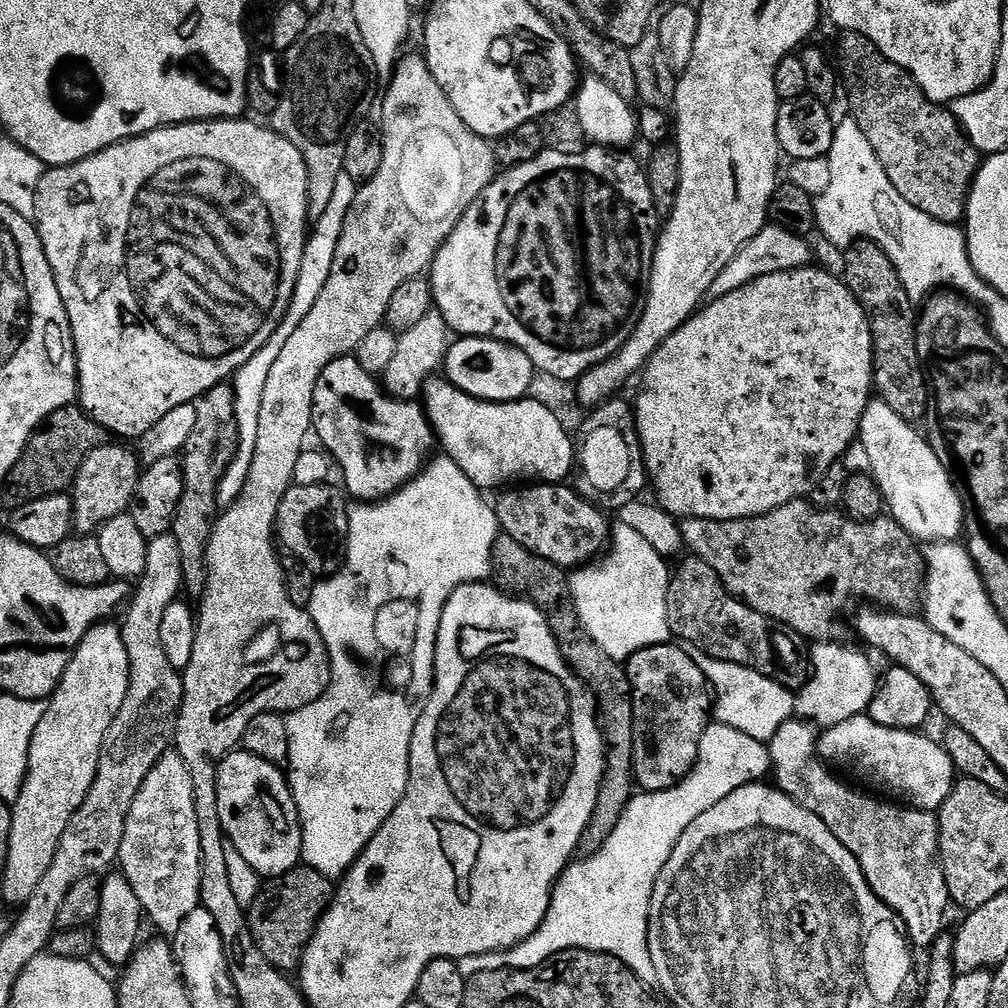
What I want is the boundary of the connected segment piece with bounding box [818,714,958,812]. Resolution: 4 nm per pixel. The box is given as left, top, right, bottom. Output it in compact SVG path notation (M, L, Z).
M863 714L823 729L818 751L821 760L835 766L841 773L853 772L862 783L869 784L864 785L869 789L892 791L897 796L893 797L905 805L924 812L936 812L946 802L958 773L943 743L936 741L935 744L930 737L920 735L924 734L906 728L878 726L878 722Z

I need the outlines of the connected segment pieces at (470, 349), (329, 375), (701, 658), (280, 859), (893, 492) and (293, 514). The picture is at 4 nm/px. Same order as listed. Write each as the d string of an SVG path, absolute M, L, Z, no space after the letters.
M478 336L457 339L449 347L448 355L444 357L442 372L455 388L462 390L467 396L490 400L493 404L507 404L509 400L525 399L531 393L528 391L532 388L532 376L534 377L530 358L526 358L521 348L515 348L513 344L503 344L501 340L489 340Z
M349 354L347 356L340 356L334 362L330 362L330 366L326 366L322 370L322 378L318 378L318 386L314 386L314 406L312 407L312 426L314 429L314 436L317 436L324 445L322 445L323 451L330 454L331 459L338 467L344 471L344 484L342 488L345 493L353 501L356 502L375 502L377 500L383 500L384 497L392 495L393 492L399 490L402 485L407 484L408 481L414 479L419 474L420 469L424 467L426 461L429 459L432 444L434 448L434 433L432 431L431 424L428 423L428 417L420 406L392 406L396 408L388 408L390 405L390 397L383 387L377 386L376 388L372 384L364 384L366 381L366 374L362 370L362 366L358 363L355 355Z
M685 639L678 643L694 659L708 680L712 693L712 714L717 723L732 726L750 735L750 738L769 743L781 726L791 719L793 693L778 680L750 670L749 667L738 666L737 663L722 662Z
M233 750L216 764L218 818L232 852L242 854L261 878L286 874L302 860L302 826L287 775L277 765L243 750Z
M869 400L862 414L858 441L870 457L870 475L880 487L891 519L896 520L917 542L956 542L964 531L964 504L952 480L927 439L915 432L886 402Z
M331 483L318 486L293 484L286 490L276 511L275 535L282 548L284 543L283 551L295 560L302 561L306 570L310 570L317 578L330 577L344 567L348 543L350 504L339 487L336 487L337 489L332 487Z

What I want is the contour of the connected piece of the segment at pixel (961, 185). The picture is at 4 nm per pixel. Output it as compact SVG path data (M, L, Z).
M844 32L841 37L835 59L843 91L848 91L851 119L858 122L870 146L874 146L874 154L878 154L890 182L894 182L894 190L910 206L918 206L922 214L959 225L968 205L968 191L982 163L981 153L964 135L951 111L926 98L915 78L890 62L870 38L857 32Z

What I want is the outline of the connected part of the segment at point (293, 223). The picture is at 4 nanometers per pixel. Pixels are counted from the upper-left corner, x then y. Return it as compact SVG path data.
M248 119L197 120L191 124L156 128L144 136L122 140L76 164L49 167L42 182L38 182L34 223L70 322L76 347L78 404L113 437L145 436L154 422L170 414L170 410L199 400L214 386L235 377L237 370L246 366L246 362L266 346L292 301L298 270L302 266L306 233L310 228L306 162L302 154L298 154L298 146L279 136L275 128L263 128L255 124L260 122Z

